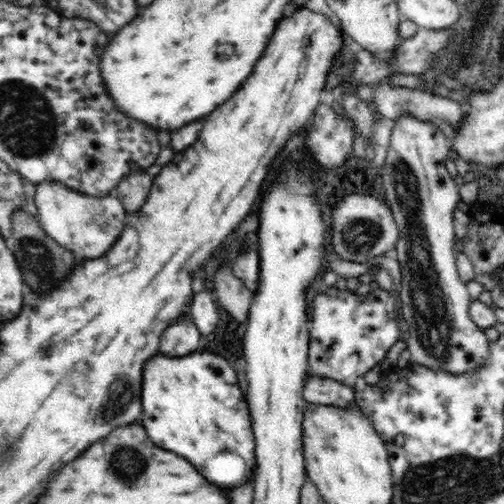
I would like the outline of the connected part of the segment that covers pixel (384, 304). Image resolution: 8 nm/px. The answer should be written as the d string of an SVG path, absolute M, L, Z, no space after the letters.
M335 286L323 289L313 300L309 326L308 376L330 378L355 388L363 375L384 361L390 347L401 340L393 296L384 289L350 292Z

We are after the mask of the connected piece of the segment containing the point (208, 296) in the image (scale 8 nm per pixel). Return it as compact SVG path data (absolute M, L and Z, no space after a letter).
M206 287L191 296L191 307L188 315L192 317L201 335L210 334L219 321L219 307L212 298L212 290Z

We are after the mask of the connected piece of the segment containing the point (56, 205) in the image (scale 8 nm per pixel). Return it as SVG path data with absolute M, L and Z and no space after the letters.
M58 181L35 184L37 219L51 240L74 253L78 259L93 259L106 254L124 230L128 212L114 194L96 197L68 188Z

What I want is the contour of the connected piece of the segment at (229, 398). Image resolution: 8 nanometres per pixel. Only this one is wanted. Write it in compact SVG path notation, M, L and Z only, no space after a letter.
M196 350L182 358L169 358L160 352L144 363L141 391L142 412L140 426L156 446L176 452L190 460L200 474L212 484L232 490L245 483L255 464L255 439L251 426L251 412L248 400L241 392L233 364L226 358L208 350Z

